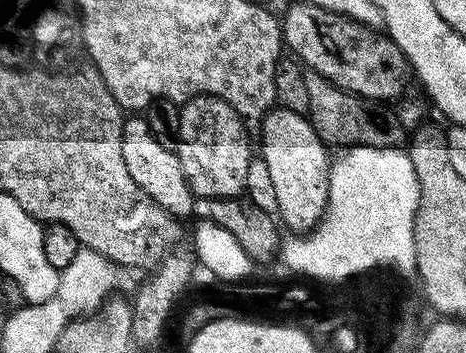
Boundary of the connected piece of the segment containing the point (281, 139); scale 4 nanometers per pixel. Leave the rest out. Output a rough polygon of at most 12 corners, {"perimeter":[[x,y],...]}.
{"perimeter":[[306,115],[260,120],[281,222],[310,232],[328,201],[331,156]]}

